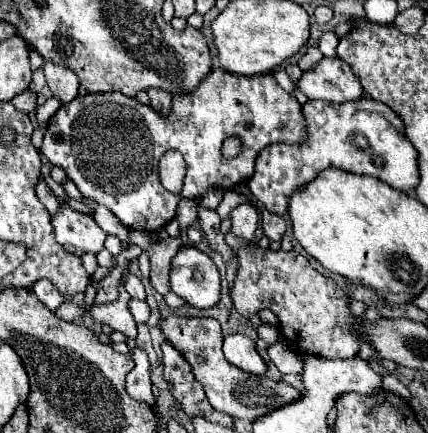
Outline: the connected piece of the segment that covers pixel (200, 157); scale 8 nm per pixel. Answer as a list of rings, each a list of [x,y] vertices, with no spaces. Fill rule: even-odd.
[[[218,68],[218,70],[212,70],[206,78],[202,78],[202,82],[200,82],[200,84],[196,86],[196,90],[192,90],[190,94],[174,94],[172,98],[174,98],[172,112],[170,112],[170,114],[158,114],[158,110],[154,110],[152,106],[144,106],[144,104],[136,102],[134,98],[124,96],[122,92],[104,92],[104,94],[78,96],[78,98],[74,98],[72,102],[68,102],[66,106],[62,104],[62,106],[58,108],[58,112],[50,118],[48,130],[46,130],[46,134],[44,134],[44,142],[42,142],[42,148],[40,148],[40,150],[42,150],[42,154],[44,154],[52,164],[60,166],[60,168],[66,172],[66,176],[78,186],[78,190],[82,192],[82,196],[84,196],[86,200],[94,200],[98,206],[106,206],[126,228],[152,232],[152,230],[164,228],[164,226],[174,218],[174,214],[176,214],[176,204],[178,204],[178,200],[180,200],[180,196],[168,192],[168,190],[160,184],[160,178],[158,178],[158,160],[160,160],[160,156],[162,156],[166,150],[178,150],[178,152],[182,152],[182,156],[184,156],[184,160],[186,160],[188,170],[186,170],[186,178],[184,178],[182,198],[192,198],[192,200],[196,198],[196,200],[200,200],[202,196],[206,196],[206,192],[208,192],[210,188],[218,188],[218,190],[224,190],[224,192],[226,192],[226,190],[234,190],[234,188],[240,186],[240,184],[246,184],[246,182],[252,178],[254,160],[256,160],[258,152],[260,152],[264,146],[268,146],[268,144],[272,144],[272,142],[294,142],[294,144],[296,144],[296,142],[302,142],[302,138],[306,138],[306,134],[304,134],[302,104],[296,100],[294,94],[290,94],[290,92],[286,92],[282,86],[278,86],[278,82],[274,80],[272,74],[262,74],[262,76],[250,76],[250,78],[246,78],[246,76],[228,74],[228,72],[224,72],[224,70]],[[228,136],[240,136],[240,138],[242,138],[242,144],[244,144],[240,156],[234,158],[234,160],[230,160],[230,162],[224,160],[222,154],[220,154],[220,146],[222,146],[224,138],[228,138]]]

